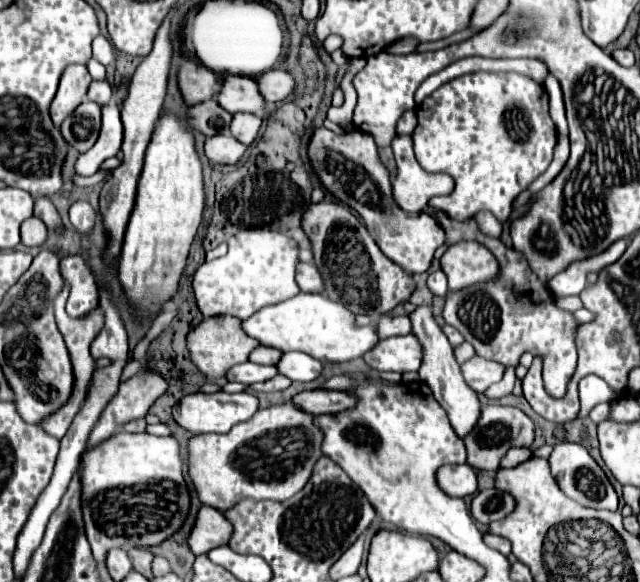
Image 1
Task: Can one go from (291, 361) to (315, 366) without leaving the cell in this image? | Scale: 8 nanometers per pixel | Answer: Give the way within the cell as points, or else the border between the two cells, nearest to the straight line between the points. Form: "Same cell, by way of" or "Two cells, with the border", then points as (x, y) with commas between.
Same cell, by way of (304, 363)

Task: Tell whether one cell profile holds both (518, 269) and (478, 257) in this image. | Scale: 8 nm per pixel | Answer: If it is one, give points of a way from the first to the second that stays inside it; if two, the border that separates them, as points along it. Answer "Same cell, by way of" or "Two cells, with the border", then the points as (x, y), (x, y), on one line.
Two cells, with the border (448, 244), (463, 241), (482, 244), (483, 247), (488, 248), (492, 252), (499, 266), (499, 274), (494, 281), (462, 288), (461, 291), (449, 291)

